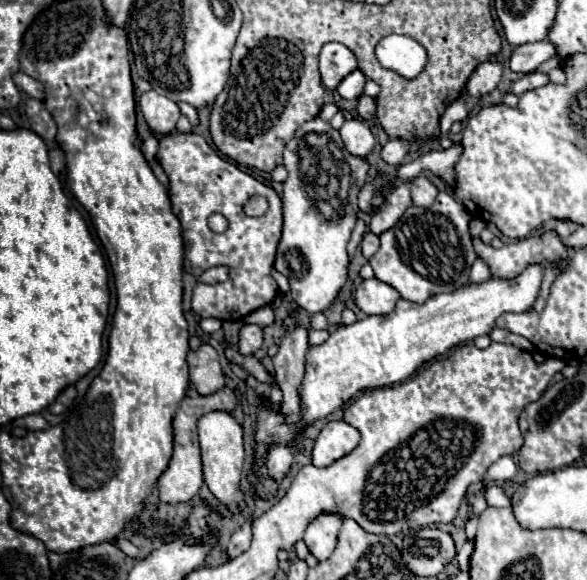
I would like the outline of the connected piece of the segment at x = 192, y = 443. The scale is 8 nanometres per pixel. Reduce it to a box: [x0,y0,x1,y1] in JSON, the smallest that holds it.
[158,387,238,503]

